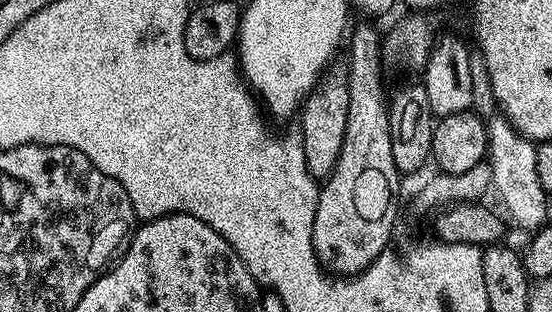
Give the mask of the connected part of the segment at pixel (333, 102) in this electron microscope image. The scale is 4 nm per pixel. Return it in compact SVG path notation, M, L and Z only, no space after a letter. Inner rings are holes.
M332 67L326 76L317 84L316 88L304 98L299 110L298 128L304 140L304 155L306 167L317 179L326 179L336 169L338 155L342 151L342 143L346 135L346 123L350 111L350 91L348 90L347 68Z

